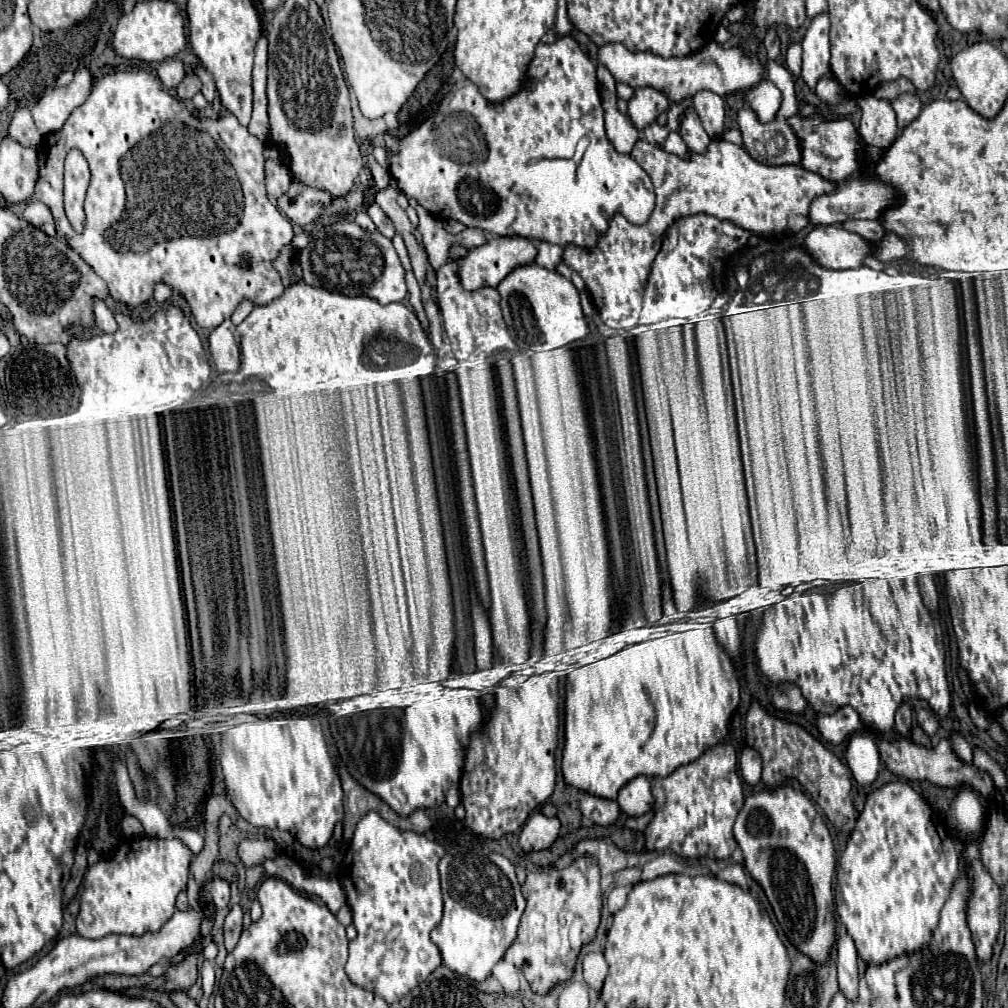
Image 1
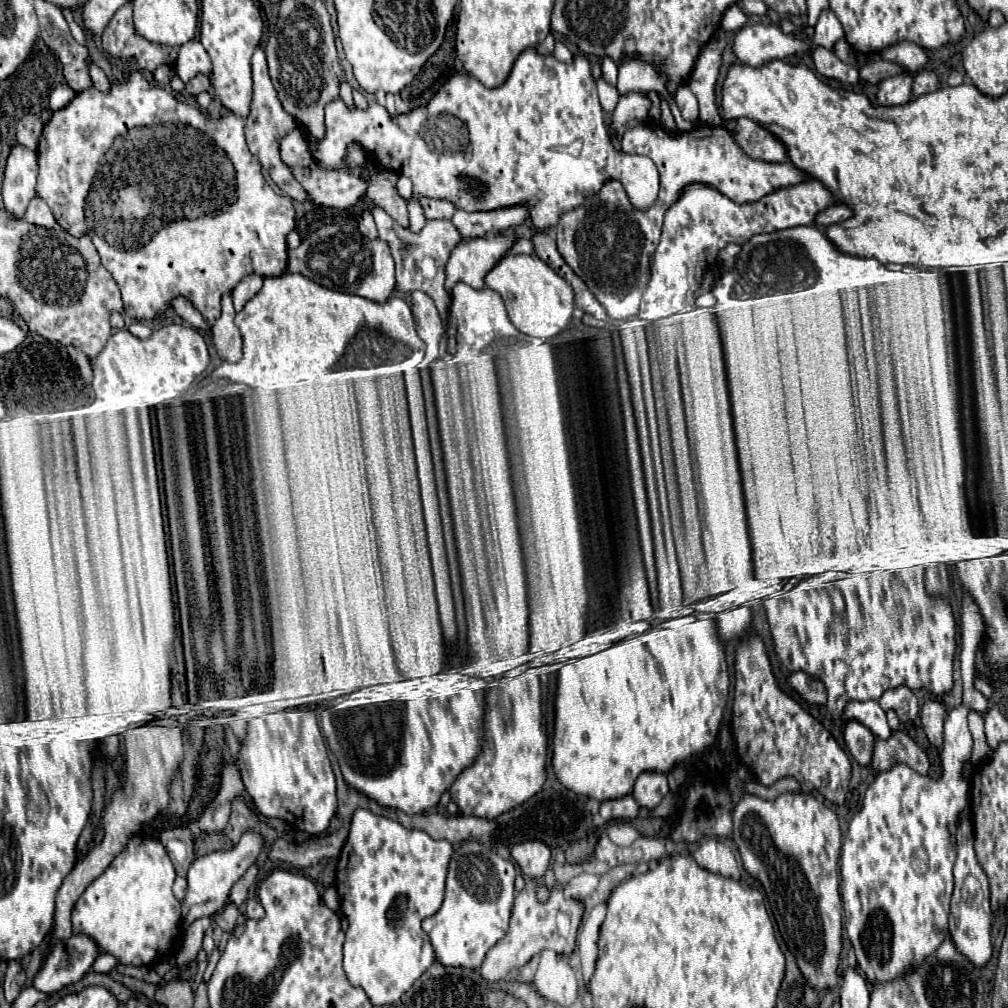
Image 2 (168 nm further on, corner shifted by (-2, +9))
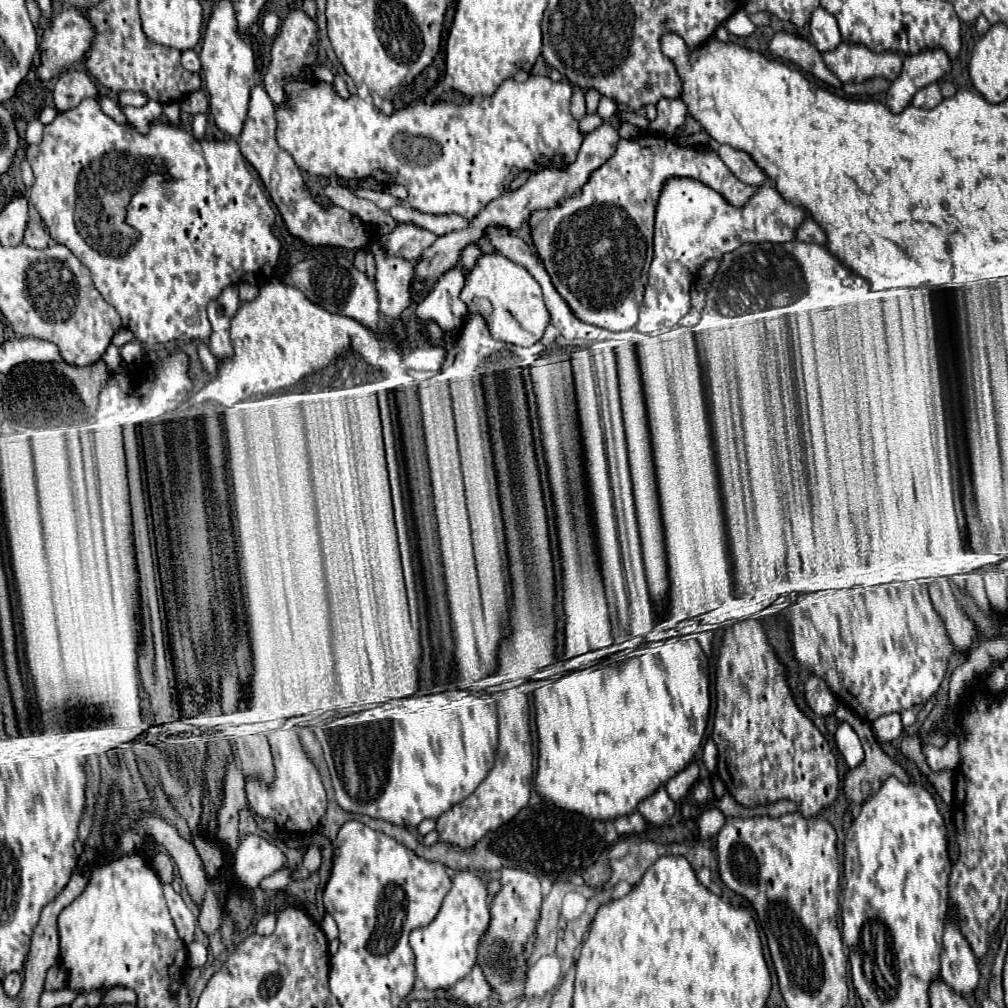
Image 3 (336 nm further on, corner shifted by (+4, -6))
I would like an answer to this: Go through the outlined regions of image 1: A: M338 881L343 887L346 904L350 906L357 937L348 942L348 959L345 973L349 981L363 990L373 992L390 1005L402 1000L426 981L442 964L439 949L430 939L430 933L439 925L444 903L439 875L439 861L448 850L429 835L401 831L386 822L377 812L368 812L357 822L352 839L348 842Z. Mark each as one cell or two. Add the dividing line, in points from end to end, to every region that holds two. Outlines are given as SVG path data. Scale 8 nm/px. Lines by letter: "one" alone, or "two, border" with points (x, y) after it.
A: one

